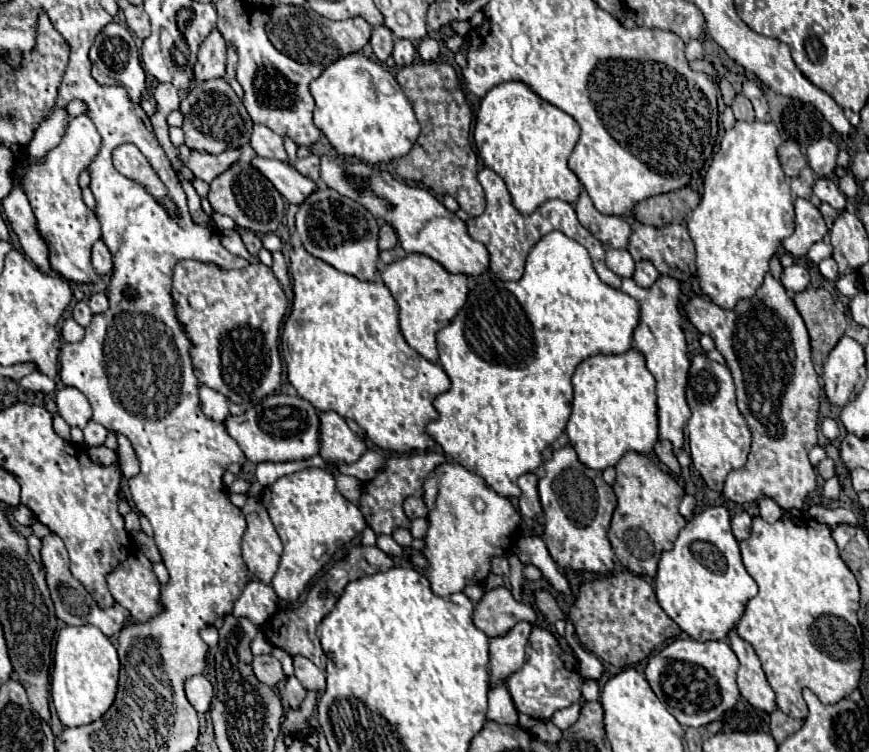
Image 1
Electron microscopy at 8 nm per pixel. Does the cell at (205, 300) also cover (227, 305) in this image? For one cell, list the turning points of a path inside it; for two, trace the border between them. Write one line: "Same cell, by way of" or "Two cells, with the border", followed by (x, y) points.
Same cell, by way of (220, 294)

